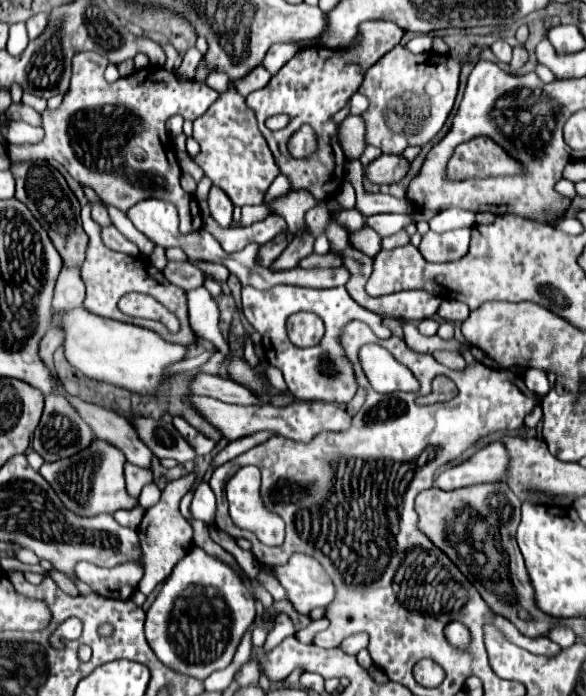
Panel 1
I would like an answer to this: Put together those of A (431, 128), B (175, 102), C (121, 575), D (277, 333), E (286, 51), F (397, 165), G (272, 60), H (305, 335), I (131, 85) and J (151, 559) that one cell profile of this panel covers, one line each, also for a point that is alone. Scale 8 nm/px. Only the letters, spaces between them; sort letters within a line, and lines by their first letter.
A
B I
C
D
E G
F
H
J

